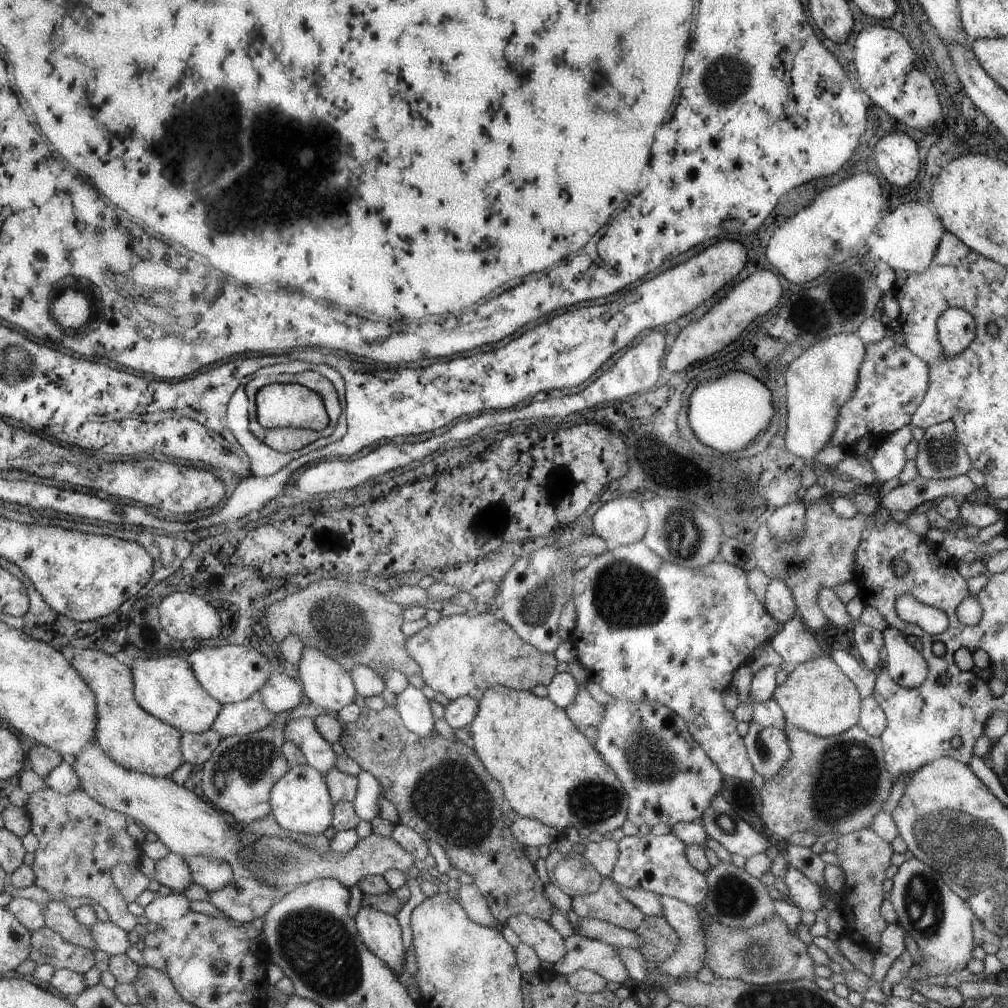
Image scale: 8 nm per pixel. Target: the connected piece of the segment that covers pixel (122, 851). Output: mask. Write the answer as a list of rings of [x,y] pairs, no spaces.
[[[45,787],[29,794],[22,808],[28,814],[30,831],[38,844],[32,852],[34,884],[45,890],[53,901],[62,901],[67,896],[83,896],[95,902],[107,900],[109,912],[121,914],[121,922],[135,926],[136,916],[127,910],[128,902],[123,900],[109,874],[115,864],[123,863],[131,868],[139,864],[139,845],[127,834],[126,816],[103,808],[81,789],[61,794]]]

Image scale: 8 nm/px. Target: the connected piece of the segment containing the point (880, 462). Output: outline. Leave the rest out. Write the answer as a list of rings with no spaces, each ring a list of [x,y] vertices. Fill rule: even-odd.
[[[905,424],[891,433],[879,447],[875,449],[874,457],[869,461],[871,468],[874,468],[875,486],[883,486],[903,470],[905,464],[905,446],[912,439],[911,425]]]

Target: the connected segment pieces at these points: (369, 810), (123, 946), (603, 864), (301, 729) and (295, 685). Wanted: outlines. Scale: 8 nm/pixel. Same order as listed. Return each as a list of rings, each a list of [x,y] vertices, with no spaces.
[[[360,771],[357,776],[357,796],[353,799],[355,814],[360,820],[369,822],[371,818],[379,814],[379,796],[382,795],[382,788],[379,782],[369,774],[369,772]]]
[[[108,920],[97,921],[93,926],[87,926],[87,928],[89,928],[89,934],[95,942],[95,951],[99,950],[109,957],[111,954],[125,953],[125,950],[132,944],[127,938],[127,931]]]
[[[606,837],[586,838],[582,855],[591,863],[600,877],[608,877],[617,860],[617,843]]]
[[[301,717],[287,722],[283,726],[283,738],[287,742],[293,742],[301,754],[305,757],[306,764],[325,774],[335,764],[335,752],[328,742],[321,738],[321,734],[315,730],[310,718]]]
[[[270,672],[269,678],[257,693],[261,704],[274,715],[295,708],[304,695],[298,679],[293,680],[276,672]]]

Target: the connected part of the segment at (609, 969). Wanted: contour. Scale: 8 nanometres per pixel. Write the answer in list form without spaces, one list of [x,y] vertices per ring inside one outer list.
[[[578,934],[567,936],[564,945],[565,956],[551,966],[552,973],[567,976],[576,970],[585,969],[596,972],[606,982],[611,980],[621,985],[627,980],[627,970],[614,946]]]

